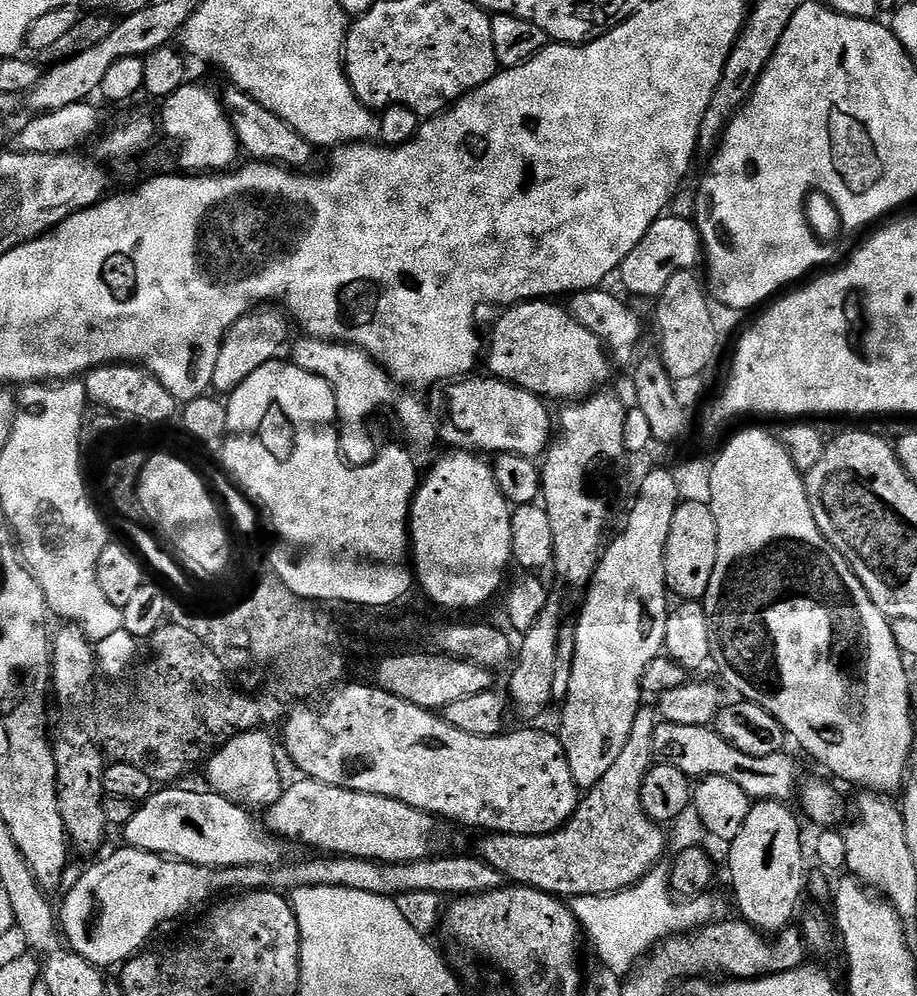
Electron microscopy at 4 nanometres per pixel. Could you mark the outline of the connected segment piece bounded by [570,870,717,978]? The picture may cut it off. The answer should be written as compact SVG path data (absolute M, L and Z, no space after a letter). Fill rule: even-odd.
M653 870L639 882L608 896L573 896L572 913L580 924L583 935L592 939L600 960L617 978L623 978L660 943L668 937L702 928L717 919L716 904L711 895L695 900L681 899L672 904L674 893L667 871Z

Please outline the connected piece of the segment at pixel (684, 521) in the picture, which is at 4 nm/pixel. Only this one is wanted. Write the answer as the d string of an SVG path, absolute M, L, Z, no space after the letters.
M685 499L674 510L674 522L670 522L670 538L666 538L666 584L673 597L681 601L703 601L706 590L710 586L710 578L714 575L714 562L718 562L718 526L714 522L711 503L700 500Z

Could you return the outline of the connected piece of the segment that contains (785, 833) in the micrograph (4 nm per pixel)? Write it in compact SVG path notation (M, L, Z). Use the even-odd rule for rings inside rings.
M761 800L753 803L742 830L727 845L728 876L732 879L732 892L736 895L739 915L748 924L753 924L760 932L775 934L784 931L793 923L792 915L800 904L800 895L806 892L804 874L804 844L800 841L800 824L787 803L779 800Z

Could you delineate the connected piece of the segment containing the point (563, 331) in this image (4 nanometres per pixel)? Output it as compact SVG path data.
M551 299L526 300L522 304L514 304L503 309L504 312L496 320L492 333L486 336L486 364L487 371L519 388L530 390L534 395L545 401L560 400L559 402L575 402L583 400L585 396L593 395L603 389L604 384L612 376L613 361L606 351L605 344L595 334L579 322L560 302Z

